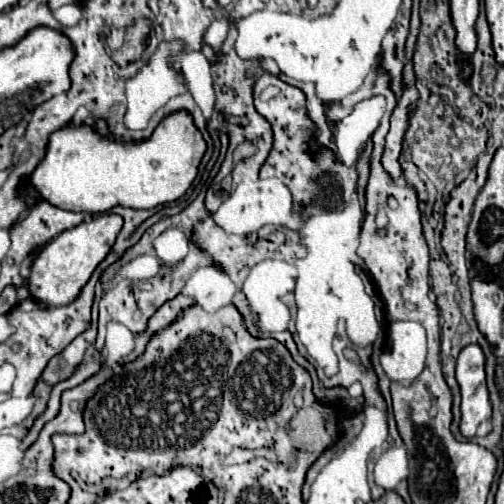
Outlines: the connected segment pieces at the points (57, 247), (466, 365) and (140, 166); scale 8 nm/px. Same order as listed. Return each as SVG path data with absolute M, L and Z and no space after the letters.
M100 214L92 216L90 222L82 222L70 230L64 230L54 240L50 240L32 262L32 272L28 276L30 296L46 308L70 304L70 300L74 300L74 296L78 296L82 286L88 282L94 268L112 250L120 228L122 218L118 214Z
M478 344L466 346L456 362L456 380L462 394L460 432L464 438L472 438L476 428L492 416L484 362L486 358Z
M176 112L164 118L148 140L128 142L128 144L116 142L112 138L102 138L92 126L78 126L78 128L66 126L48 138L44 158L28 178L22 178L20 190L24 192L32 188L36 192L36 200L46 200L52 206L70 212L96 214L96 212L108 212L114 206L154 208L180 198L190 188L192 180L198 174L198 164L204 152L206 152L206 142L186 112Z

